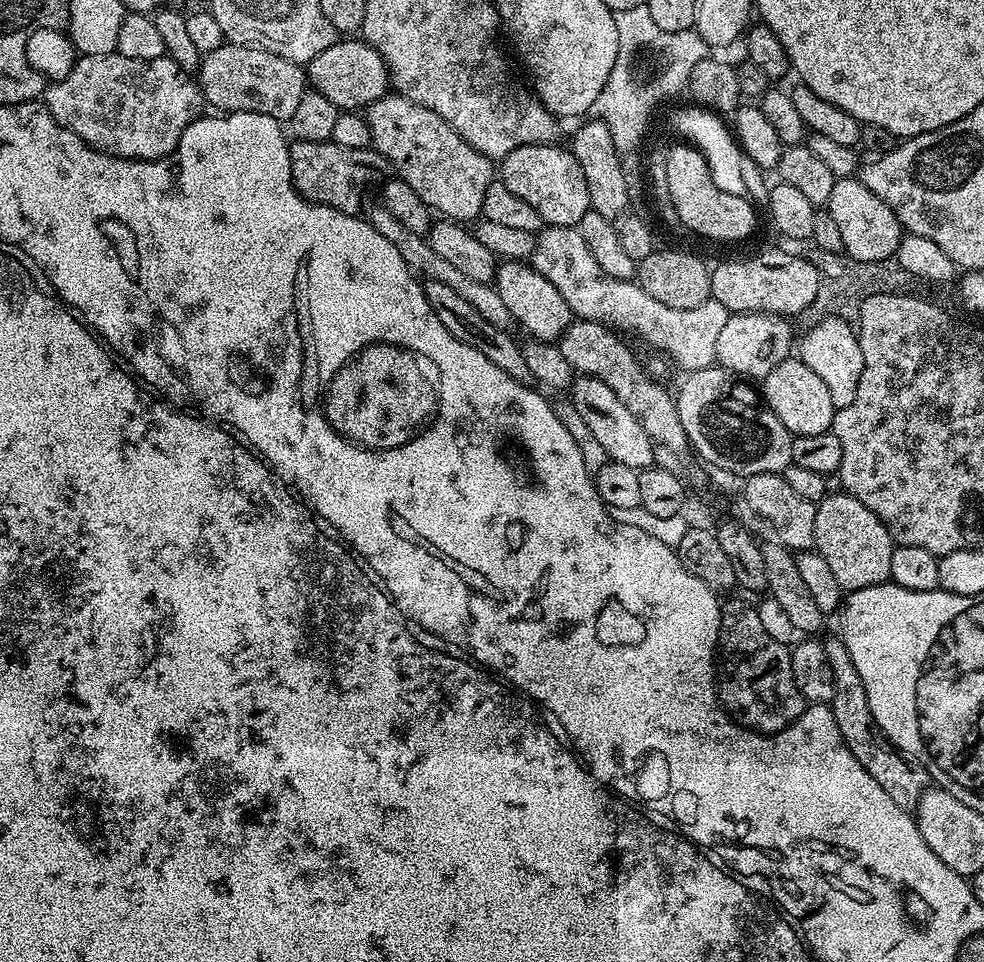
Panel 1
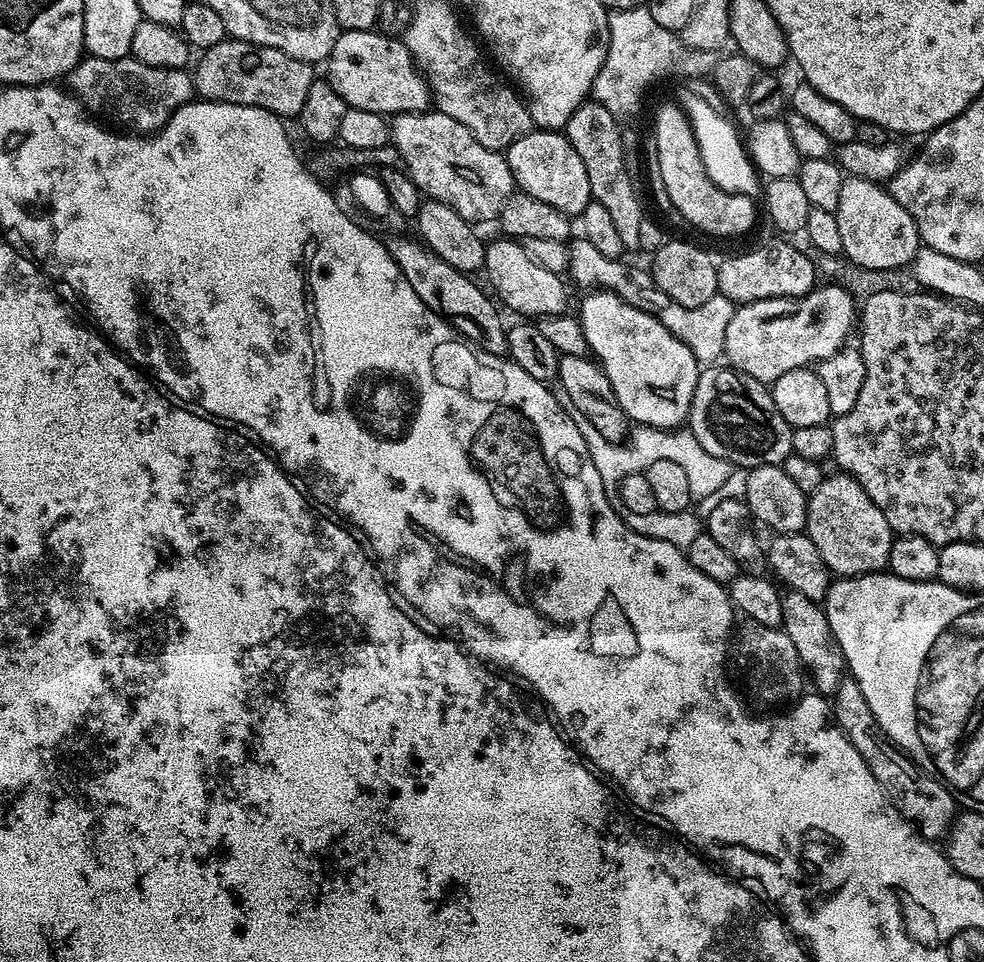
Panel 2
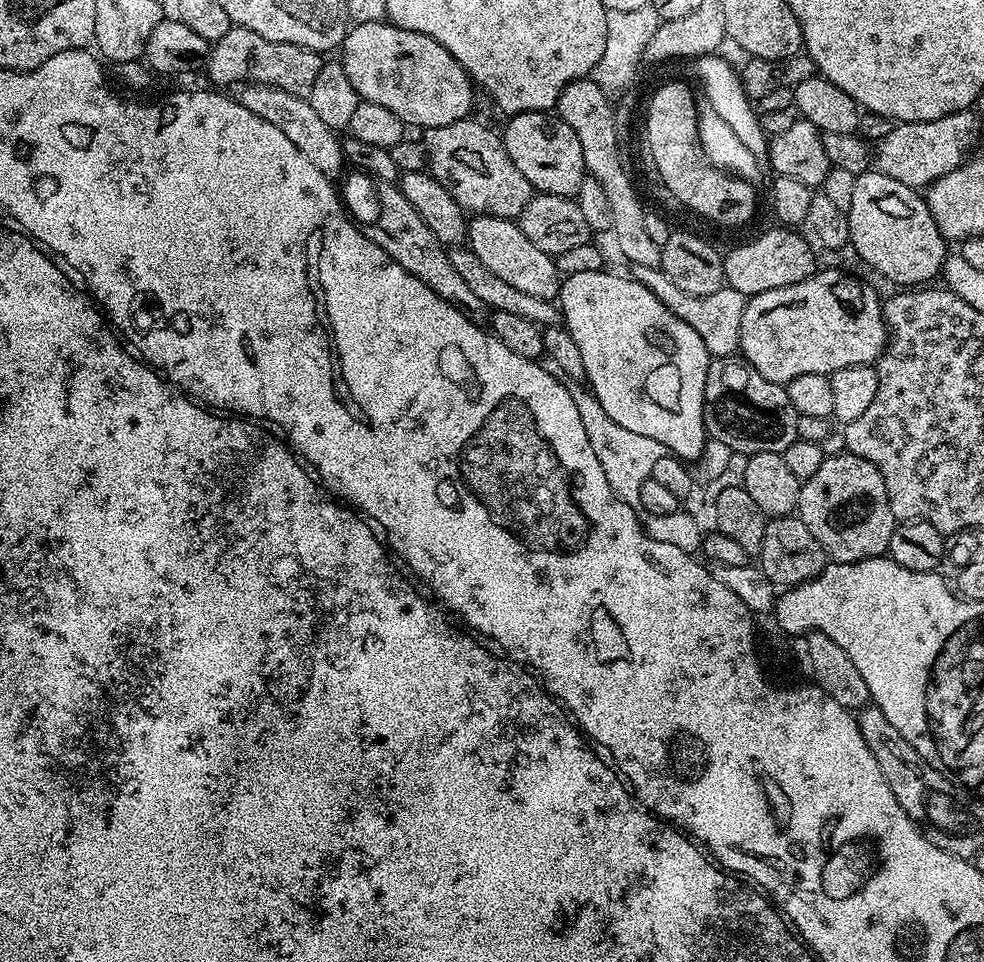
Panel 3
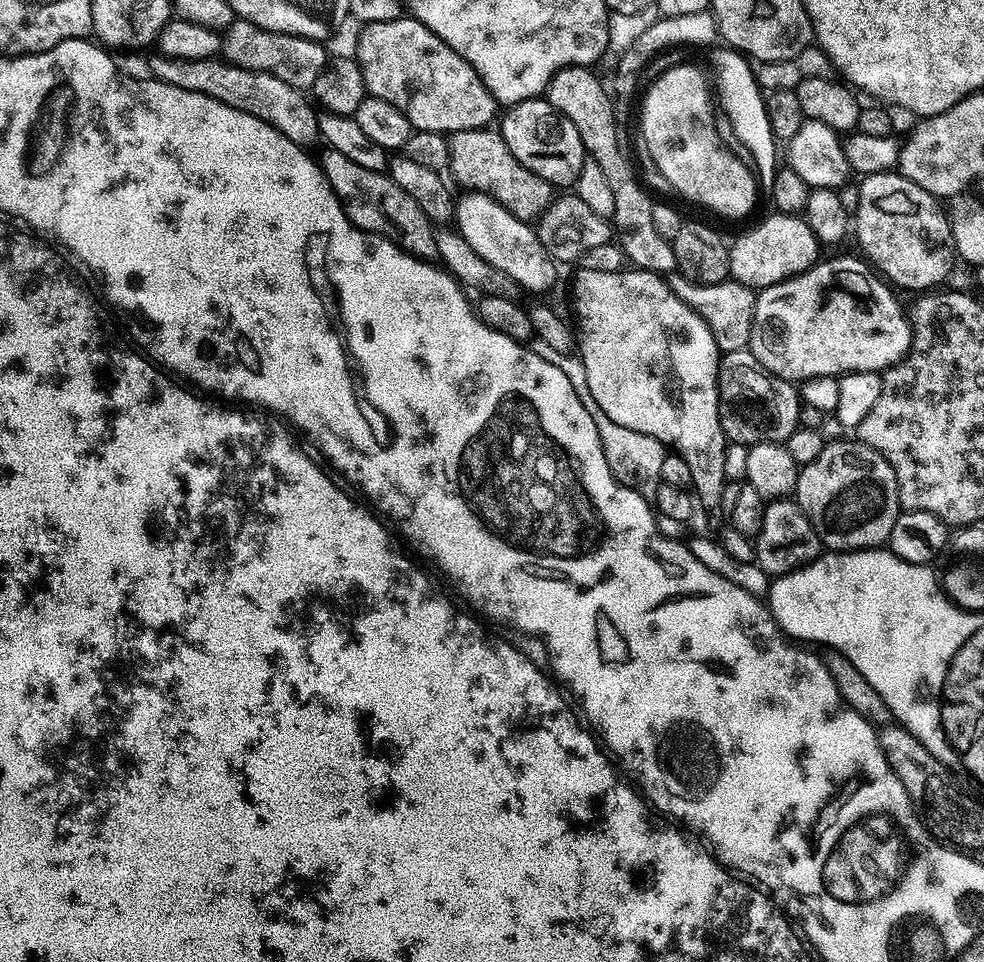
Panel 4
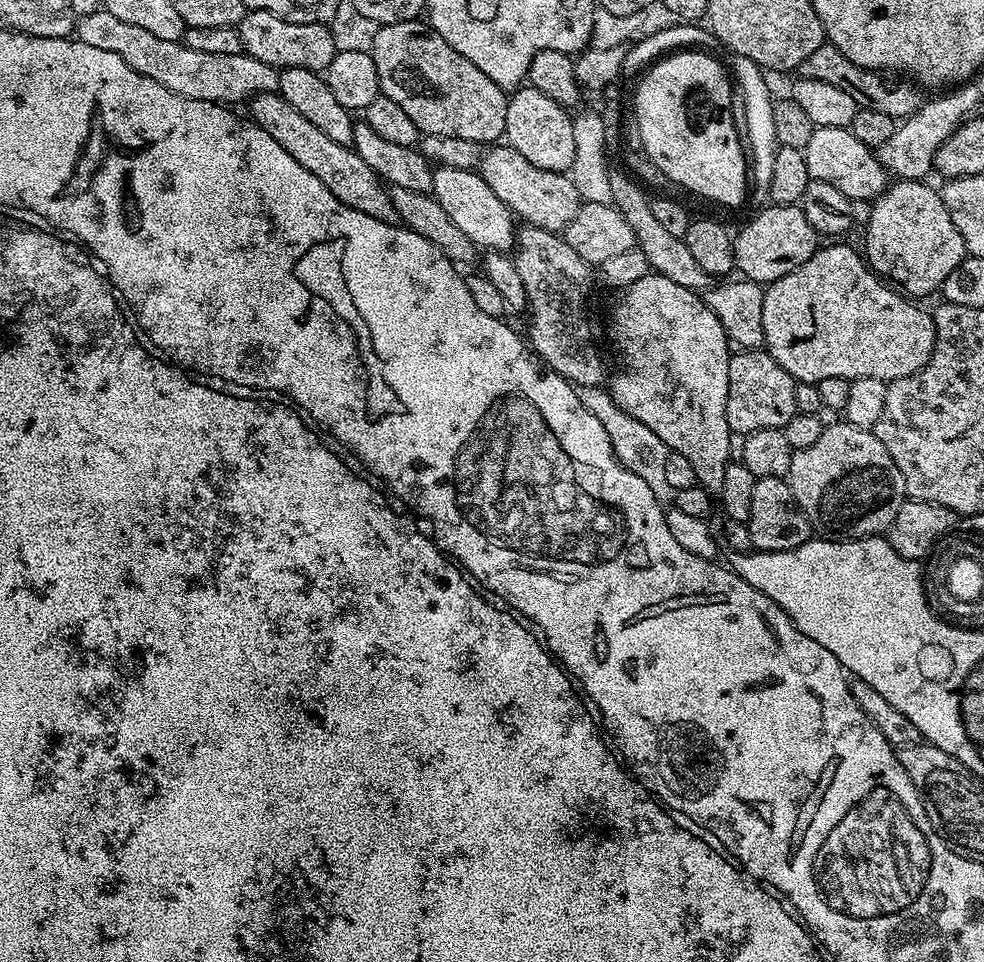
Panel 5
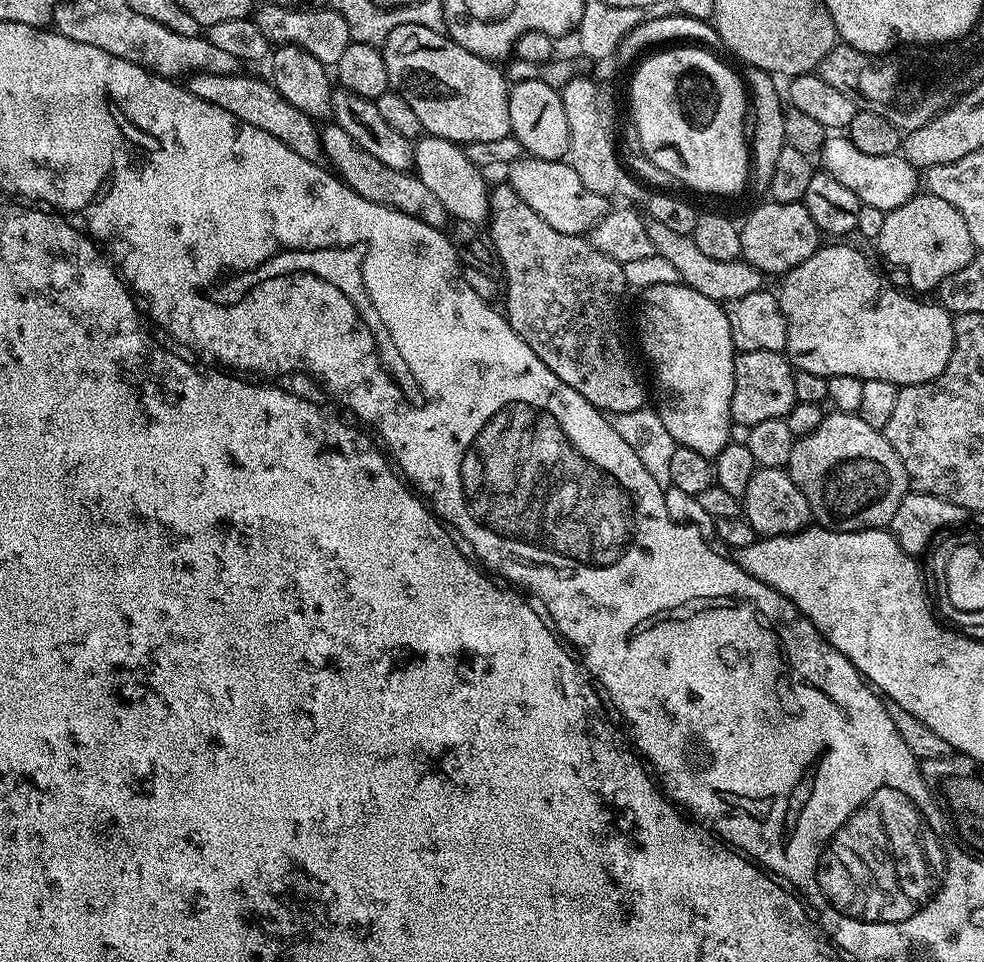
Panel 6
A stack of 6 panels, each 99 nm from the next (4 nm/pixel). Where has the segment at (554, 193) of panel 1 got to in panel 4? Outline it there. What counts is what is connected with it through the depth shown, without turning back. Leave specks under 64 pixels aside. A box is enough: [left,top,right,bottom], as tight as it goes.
[498,98,586,185]

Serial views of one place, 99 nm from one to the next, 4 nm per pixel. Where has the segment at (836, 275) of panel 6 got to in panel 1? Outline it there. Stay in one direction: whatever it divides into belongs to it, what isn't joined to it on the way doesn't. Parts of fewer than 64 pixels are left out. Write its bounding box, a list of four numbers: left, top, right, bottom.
[716,312,794,382]

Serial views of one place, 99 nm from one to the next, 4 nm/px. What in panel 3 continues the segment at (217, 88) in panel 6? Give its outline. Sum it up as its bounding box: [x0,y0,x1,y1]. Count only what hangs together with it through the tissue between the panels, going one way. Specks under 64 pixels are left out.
[367,183,486,322]

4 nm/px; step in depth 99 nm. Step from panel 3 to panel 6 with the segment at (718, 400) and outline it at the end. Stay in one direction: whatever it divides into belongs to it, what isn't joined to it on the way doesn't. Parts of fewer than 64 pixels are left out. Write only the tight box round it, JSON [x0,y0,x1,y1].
[732,348,798,428]

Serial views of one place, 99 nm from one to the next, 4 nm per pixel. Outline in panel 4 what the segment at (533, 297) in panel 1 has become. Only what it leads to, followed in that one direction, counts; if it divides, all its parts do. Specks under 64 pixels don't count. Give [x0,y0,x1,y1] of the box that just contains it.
[454,190,557,292]

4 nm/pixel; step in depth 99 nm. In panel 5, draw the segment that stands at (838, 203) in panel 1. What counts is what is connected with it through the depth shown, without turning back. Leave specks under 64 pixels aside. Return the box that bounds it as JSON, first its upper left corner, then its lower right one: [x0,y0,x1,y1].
[862,180,966,298]

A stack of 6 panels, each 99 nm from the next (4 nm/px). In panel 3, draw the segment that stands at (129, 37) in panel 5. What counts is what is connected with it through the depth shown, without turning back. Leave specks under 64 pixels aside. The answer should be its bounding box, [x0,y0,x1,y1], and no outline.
[239,84,346,180]

